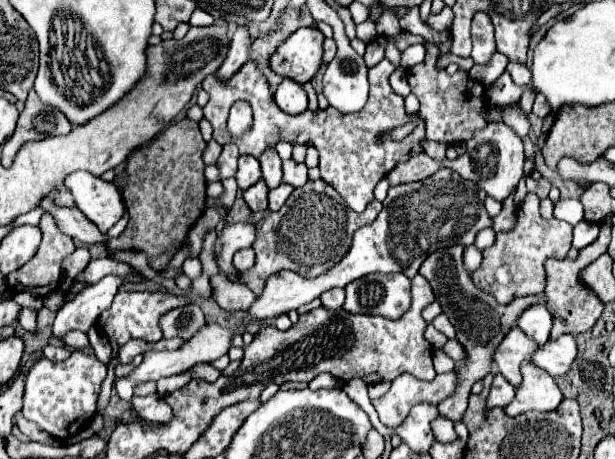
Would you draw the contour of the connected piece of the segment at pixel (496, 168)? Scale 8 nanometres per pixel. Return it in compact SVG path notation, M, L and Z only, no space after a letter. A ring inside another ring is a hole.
M490 122L484 130L476 132L472 140L466 142L466 152L456 160L442 160L444 166L456 170L464 180L474 180L490 198L504 202L516 192L518 182L524 176L524 146L520 136L504 122Z

